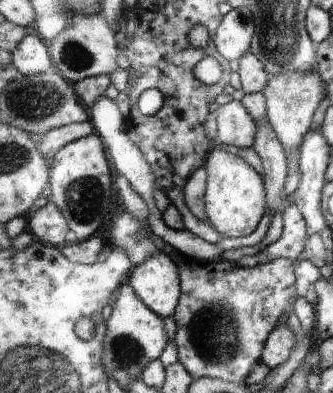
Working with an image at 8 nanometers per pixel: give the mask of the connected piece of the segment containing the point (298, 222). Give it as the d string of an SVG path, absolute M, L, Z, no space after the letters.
M296 205L284 206L280 210L282 218L282 234L276 242L264 247L250 258L243 258L238 261L242 266L256 266L258 262L265 263L266 261L274 260L275 258L287 258L296 260L299 254L304 251L306 246L306 222L302 212L298 210Z

